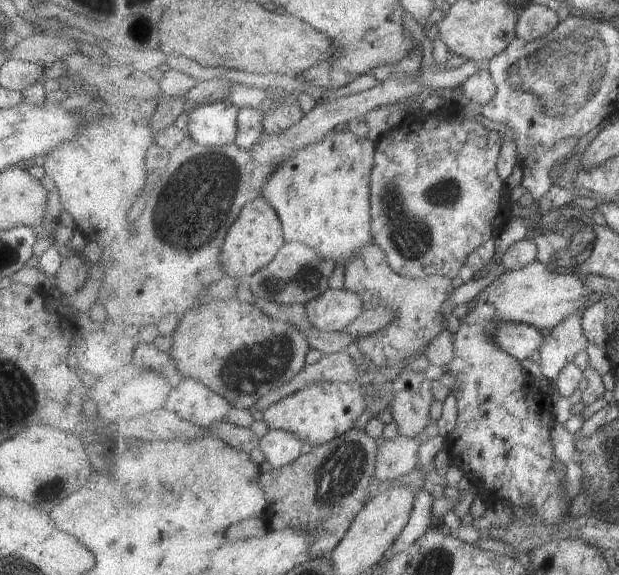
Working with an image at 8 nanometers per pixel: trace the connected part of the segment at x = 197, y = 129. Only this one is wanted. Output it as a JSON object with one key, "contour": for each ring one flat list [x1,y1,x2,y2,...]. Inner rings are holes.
{"contour":[[232,101,203,104,187,112,187,132,198,144,207,147,235,143,240,110]]}

